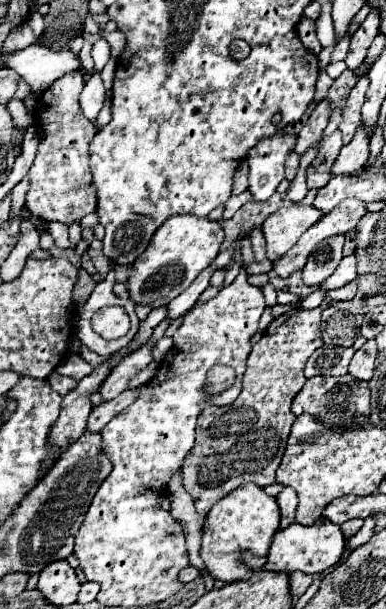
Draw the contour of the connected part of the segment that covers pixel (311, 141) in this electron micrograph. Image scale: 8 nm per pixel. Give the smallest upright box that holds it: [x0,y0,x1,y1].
[295,99,329,155]

